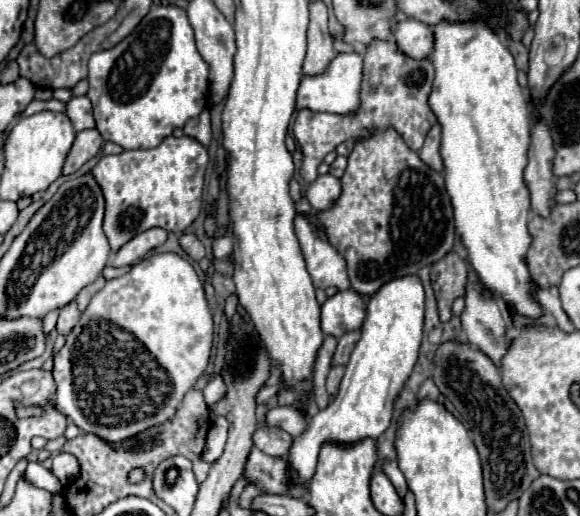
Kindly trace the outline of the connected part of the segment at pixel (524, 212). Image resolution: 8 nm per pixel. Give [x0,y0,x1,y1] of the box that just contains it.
[430,19,540,319]

